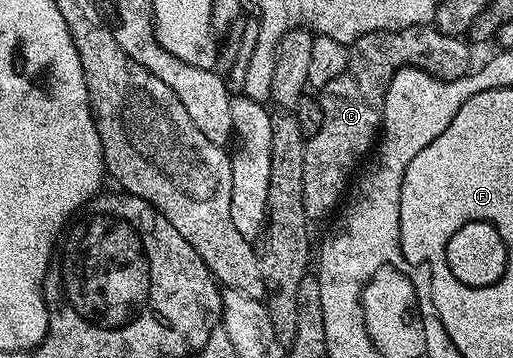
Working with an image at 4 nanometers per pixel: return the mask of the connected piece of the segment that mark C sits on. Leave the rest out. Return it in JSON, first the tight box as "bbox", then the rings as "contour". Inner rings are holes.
{"bbox":[302,24,473,219],"contour":[[[431,24],[394,31],[374,31],[352,42],[346,71],[342,71],[338,79],[330,79],[330,83],[319,90],[322,127],[318,135],[304,142],[306,171],[302,171],[302,203],[309,219],[331,218],[337,212],[357,172],[356,164],[369,156],[377,140],[384,119],[386,91],[392,76],[405,65],[412,65],[415,69],[425,69],[443,81],[465,77],[473,68],[471,47],[464,37],[446,35]]]}

